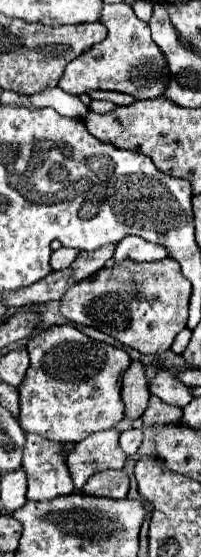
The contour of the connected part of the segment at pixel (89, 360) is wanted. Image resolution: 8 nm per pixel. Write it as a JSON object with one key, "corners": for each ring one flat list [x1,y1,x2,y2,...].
{"corners":[[71,324,41,330,35,338,27,342,27,350,31,356,31,366,27,370,23,384,19,386,21,396,19,424,25,432,37,432,57,442,79,442,93,432,115,428,115,424,125,418,121,400,121,380,123,372,131,364,131,356,125,350,97,342,79,332]]}

